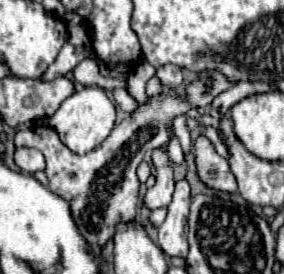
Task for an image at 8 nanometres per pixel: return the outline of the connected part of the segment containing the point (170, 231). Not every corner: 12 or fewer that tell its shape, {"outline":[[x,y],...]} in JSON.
{"outline":[[176,181],[158,245],[168,257],[188,255],[188,181]]}

